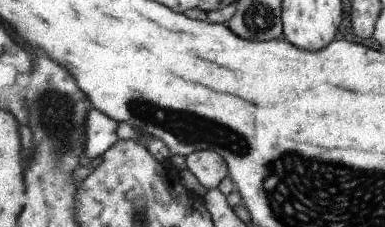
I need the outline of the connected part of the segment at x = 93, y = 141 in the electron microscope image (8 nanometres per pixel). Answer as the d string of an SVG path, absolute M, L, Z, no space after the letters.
M97 109L87 113L85 121L85 155L89 161L101 157L117 138L118 122Z

